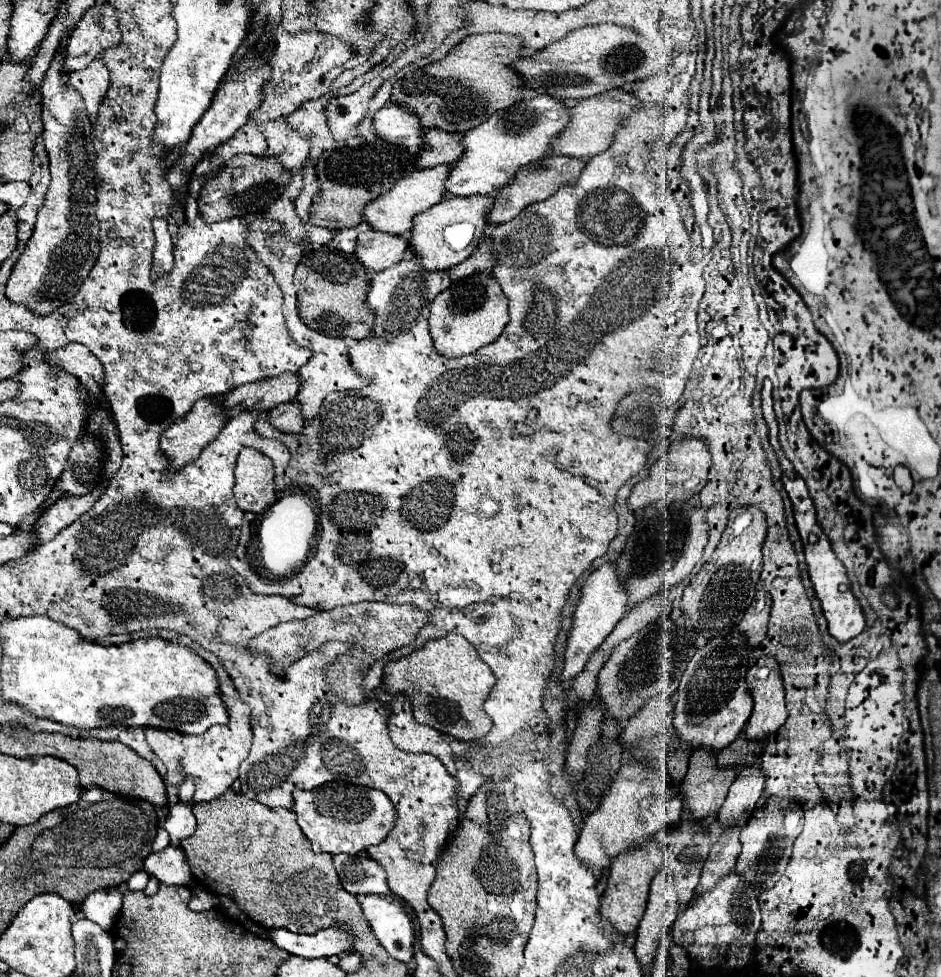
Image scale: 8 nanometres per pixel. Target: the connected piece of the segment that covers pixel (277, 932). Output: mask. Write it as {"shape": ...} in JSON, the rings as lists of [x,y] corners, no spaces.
{"shape":[[[328,927],[320,929],[316,935],[292,933],[286,929],[272,929],[272,943],[292,955],[300,955],[304,959],[328,957]]]}

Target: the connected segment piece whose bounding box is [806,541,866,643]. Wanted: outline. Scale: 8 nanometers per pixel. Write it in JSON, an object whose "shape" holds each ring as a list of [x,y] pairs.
{"shape":[[[828,541],[828,559],[810,559],[808,557],[808,573],[810,573],[810,579],[814,583],[814,591],[822,603],[822,609],[824,609],[824,615],[828,619],[828,631],[834,639],[846,643],[850,641],[852,637],[860,635],[866,627],[866,615],[858,603],[858,599],[854,597],[852,589],[850,589],[850,579],[846,575],[846,567],[842,565],[842,561],[834,555],[832,547],[830,547],[830,541]]]}

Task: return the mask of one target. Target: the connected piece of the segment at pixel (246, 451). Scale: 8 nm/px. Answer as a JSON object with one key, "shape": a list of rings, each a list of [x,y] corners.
{"shape":[[[244,447],[240,451],[234,497],[242,511],[252,513],[264,513],[276,501],[274,465],[264,453],[252,447]]]}

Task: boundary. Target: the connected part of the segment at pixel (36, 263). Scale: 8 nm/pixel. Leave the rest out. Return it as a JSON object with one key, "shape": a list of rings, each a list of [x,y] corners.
{"shape":[[[64,45],[56,51],[52,67],[40,87],[42,93],[42,121],[44,121],[44,147],[50,157],[50,189],[46,201],[38,211],[36,229],[20,255],[16,269],[6,283],[6,297],[10,303],[28,307],[36,315],[50,315],[56,307],[68,303],[80,289],[90,269],[94,267],[100,243],[98,243],[98,219],[96,219],[96,183],[92,151],[92,123],[88,119],[84,99],[78,91],[70,91],[64,83],[64,71],[60,71],[60,55]]]}

